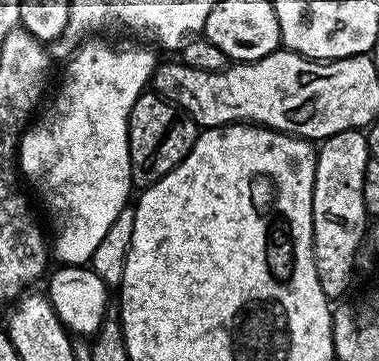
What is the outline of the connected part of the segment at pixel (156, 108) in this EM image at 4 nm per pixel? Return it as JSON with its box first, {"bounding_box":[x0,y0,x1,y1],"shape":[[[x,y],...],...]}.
{"bounding_box":[128,90,200,189],"shape":[[[153,90],[143,92],[128,118],[128,150],[130,151],[130,182],[135,189],[150,188],[168,174],[192,150],[200,125],[186,115],[177,104],[165,100]]]}

